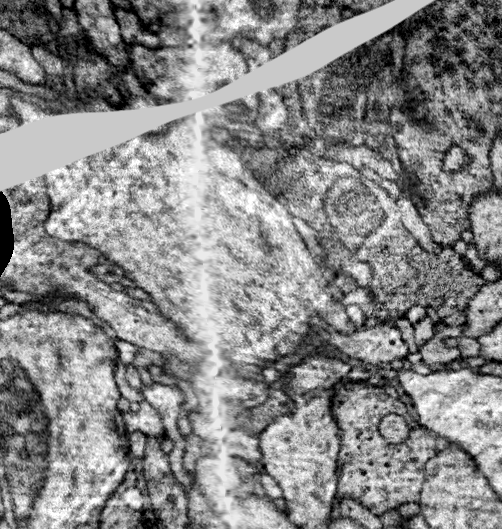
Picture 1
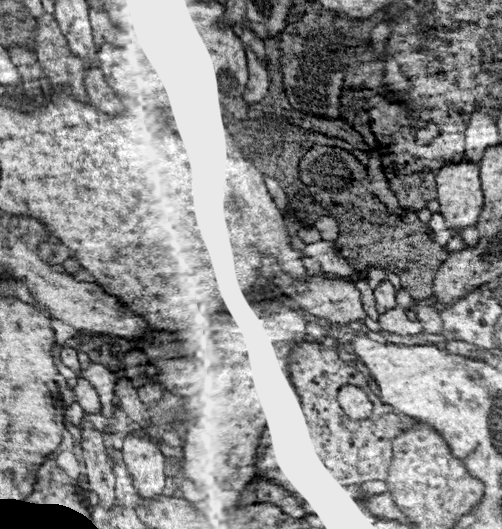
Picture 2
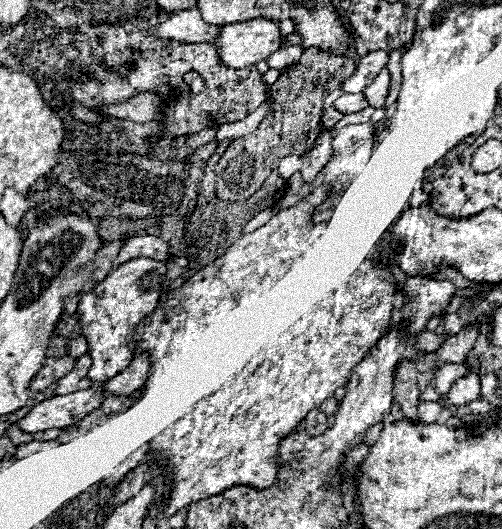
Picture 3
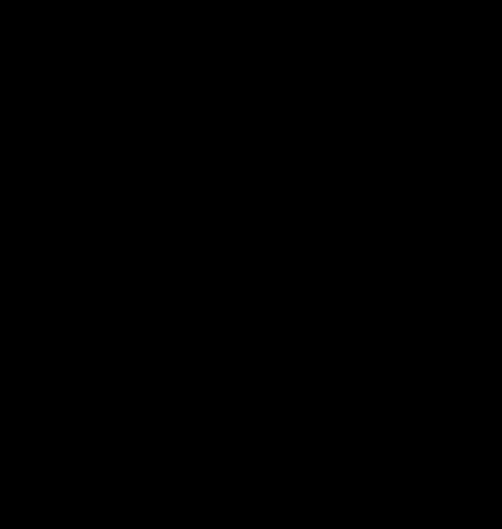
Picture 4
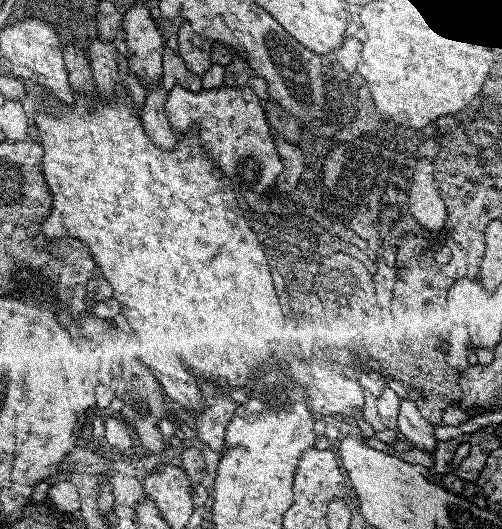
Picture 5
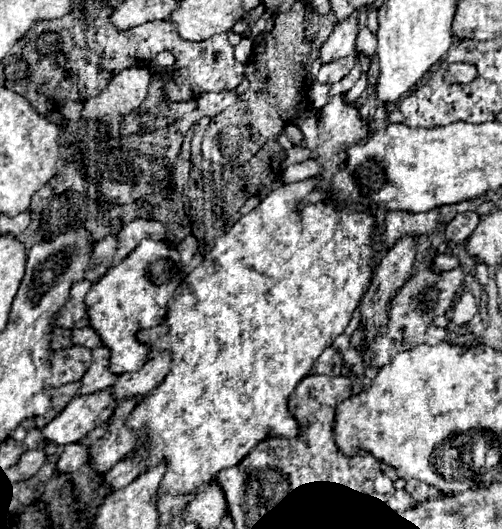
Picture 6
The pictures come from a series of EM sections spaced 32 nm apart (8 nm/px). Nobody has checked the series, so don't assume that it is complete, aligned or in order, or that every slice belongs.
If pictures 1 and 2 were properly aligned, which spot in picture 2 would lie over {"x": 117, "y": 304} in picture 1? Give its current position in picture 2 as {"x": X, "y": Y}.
{"x": 56, "y": 286}

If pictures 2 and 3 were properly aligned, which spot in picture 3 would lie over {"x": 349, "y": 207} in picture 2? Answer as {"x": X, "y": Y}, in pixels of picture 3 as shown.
{"x": 270, "y": 149}

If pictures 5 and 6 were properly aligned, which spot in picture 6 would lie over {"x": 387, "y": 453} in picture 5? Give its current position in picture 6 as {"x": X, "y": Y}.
{"x": 379, "y": 52}

